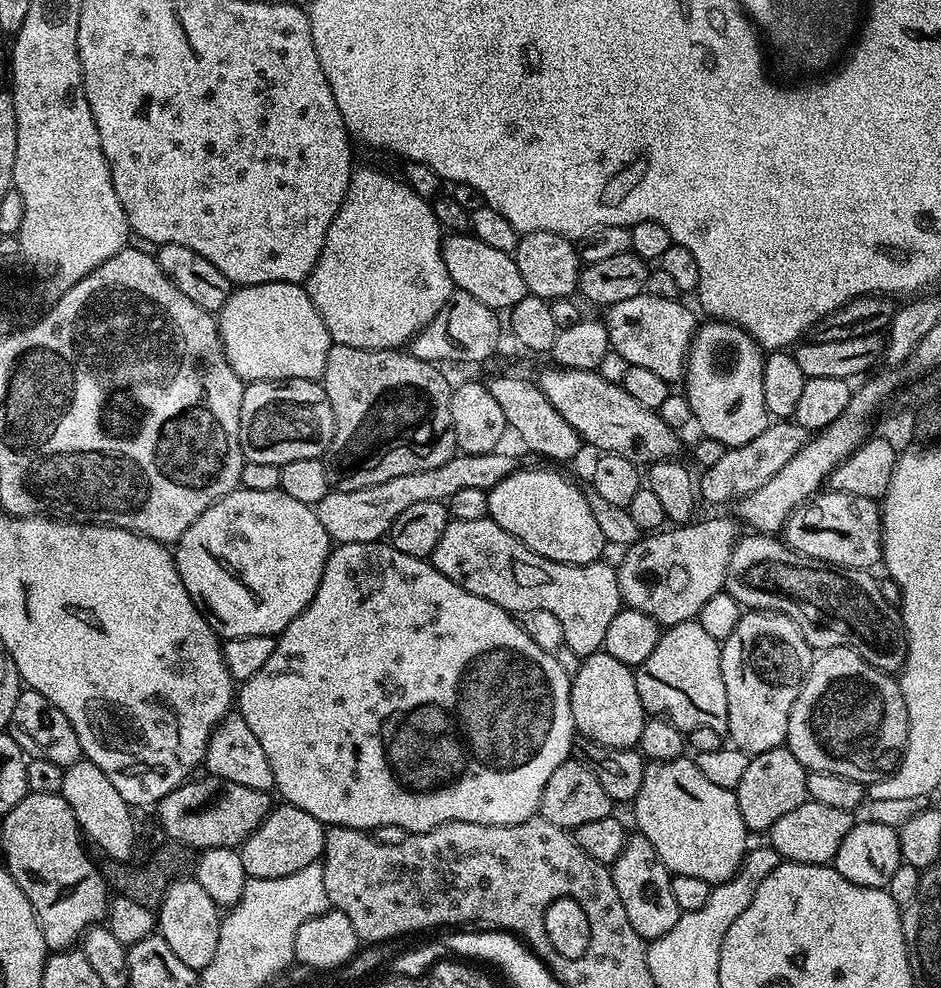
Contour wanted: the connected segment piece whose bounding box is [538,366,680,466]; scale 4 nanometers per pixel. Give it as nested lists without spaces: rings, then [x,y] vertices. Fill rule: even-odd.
[[[551,367],[542,369],[538,377],[542,394],[546,394],[550,406],[554,406],[554,410],[558,410],[558,414],[562,414],[562,418],[566,418],[570,426],[574,426],[585,445],[593,444],[597,448],[595,451],[600,454],[609,452],[622,458],[630,458],[630,462],[637,466],[647,466],[656,460],[666,460],[677,455],[676,451],[680,448],[679,442],[676,441],[677,433],[670,426],[666,426],[666,422],[662,422],[657,409],[641,406],[635,398],[630,398],[630,394],[626,394],[623,386],[606,382],[606,378],[602,378],[599,371]]]

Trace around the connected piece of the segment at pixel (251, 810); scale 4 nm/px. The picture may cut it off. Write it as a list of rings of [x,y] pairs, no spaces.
[[[204,774],[201,780],[189,778],[178,785],[170,794],[166,794],[160,800],[160,828],[165,832],[169,841],[177,844],[186,844],[193,850],[206,848],[235,848],[239,849],[246,837],[254,834],[258,826],[266,819],[268,813],[274,807],[271,795],[262,790],[254,790],[250,786],[238,786],[238,782],[226,782],[222,778],[211,774]]]

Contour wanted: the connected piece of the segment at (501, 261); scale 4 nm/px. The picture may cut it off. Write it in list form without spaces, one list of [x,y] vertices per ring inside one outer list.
[[[448,234],[445,237],[444,245],[441,248],[439,245],[438,248],[438,259],[442,265],[443,275],[452,280],[453,289],[471,294],[473,298],[478,298],[478,302],[497,310],[511,310],[514,306],[518,306],[518,302],[522,302],[524,296],[529,295],[513,253],[493,250],[492,247],[486,246],[486,242],[478,242],[478,238],[471,234]]]

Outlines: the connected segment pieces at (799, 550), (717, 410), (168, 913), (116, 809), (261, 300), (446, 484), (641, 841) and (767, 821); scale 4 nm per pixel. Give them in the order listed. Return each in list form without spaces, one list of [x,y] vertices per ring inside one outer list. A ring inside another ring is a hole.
[[[821,490],[795,508],[782,529],[782,539],[801,557],[833,567],[870,570],[883,559],[883,515],[879,503],[844,491]]]
[[[715,318],[707,321],[709,324],[701,323],[696,329],[696,333],[692,335],[692,344],[688,348],[688,359],[682,377],[683,391],[686,393],[688,401],[690,402],[690,410],[692,411],[692,418],[695,427],[700,427],[699,430],[703,435],[714,438],[718,442],[724,444],[725,449],[740,447],[743,443],[751,442],[766,430],[770,423],[770,417],[766,410],[766,397],[762,395],[762,370],[764,369],[764,358],[766,355],[765,349],[761,348],[757,340],[751,336],[746,330],[742,330],[738,325],[732,324],[728,320],[717,320]]]
[[[194,878],[175,880],[166,890],[158,909],[158,935],[174,950],[177,958],[186,966],[201,970],[210,965],[218,949],[221,909],[212,901],[210,894]]]
[[[81,759],[64,769],[62,790],[60,795],[70,802],[70,810],[74,810],[74,818],[78,822],[81,833],[88,836],[112,860],[128,860],[136,848],[136,824],[132,821],[133,809],[122,798],[118,790],[114,790],[114,782],[98,770],[90,761]]]
[[[300,284],[240,286],[218,313],[220,341],[241,380],[315,380],[324,375],[330,337],[314,302]]]
[[[505,450],[487,452],[486,454],[457,454],[451,456],[442,466],[434,466],[434,470],[418,470],[414,474],[402,474],[402,478],[390,478],[381,484],[375,484],[362,490],[338,492],[330,490],[322,502],[315,504],[318,522],[327,530],[329,537],[337,545],[370,544],[387,537],[394,518],[402,514],[402,510],[414,506],[414,502],[447,502],[457,490],[482,490],[498,486],[502,478],[517,471],[518,463]]]
[[[629,835],[622,854],[618,854],[616,861],[610,865],[610,871],[614,878],[614,890],[618,890],[618,898],[622,898],[622,906],[626,909],[626,918],[630,918],[630,926],[634,926],[645,942],[662,938],[674,930],[674,922],[678,922],[682,910],[678,902],[674,902],[673,875],[644,836]]]
[[[786,746],[757,752],[751,757],[742,773],[742,782],[735,788],[738,810],[742,810],[742,822],[749,833],[767,833],[769,828],[782,818],[782,814],[790,814],[790,810],[798,810],[798,806],[807,804],[808,791],[806,782],[809,771],[794,758],[794,754]]]

